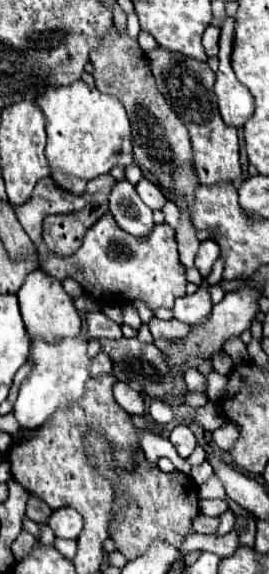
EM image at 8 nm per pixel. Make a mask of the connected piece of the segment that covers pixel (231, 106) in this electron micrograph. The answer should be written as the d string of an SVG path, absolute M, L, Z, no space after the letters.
M227 18L221 26L221 40L219 40L219 70L215 72L215 100L217 108L223 116L223 122L227 126L241 128L249 116L253 114L253 96L243 86L231 68L231 50L233 50L233 38L235 38L235 20Z

